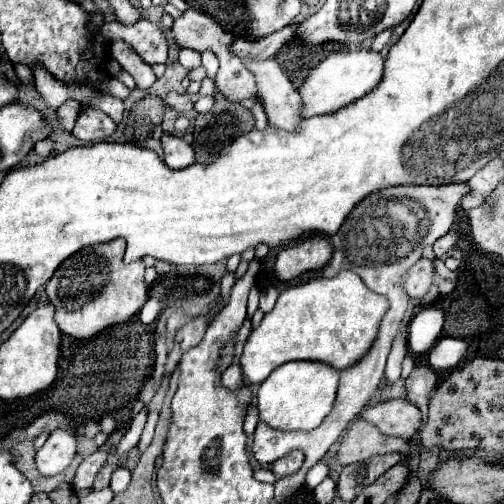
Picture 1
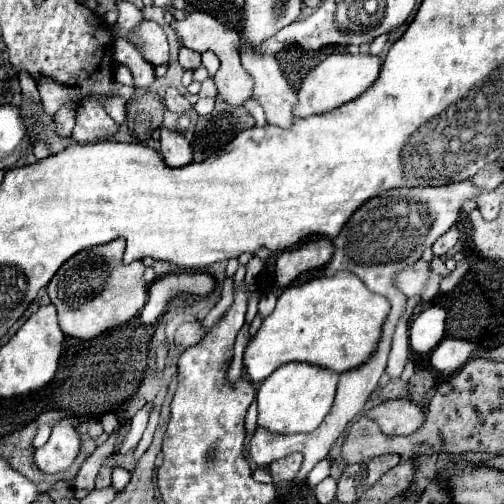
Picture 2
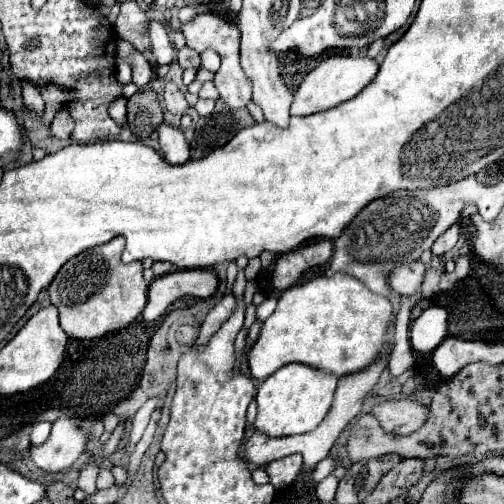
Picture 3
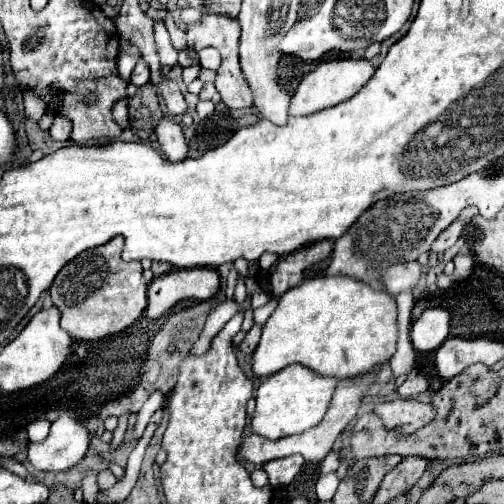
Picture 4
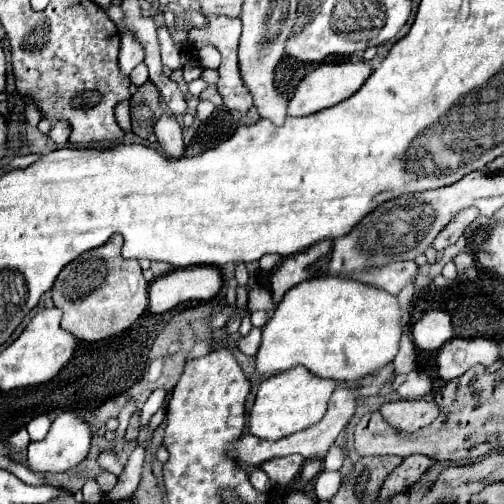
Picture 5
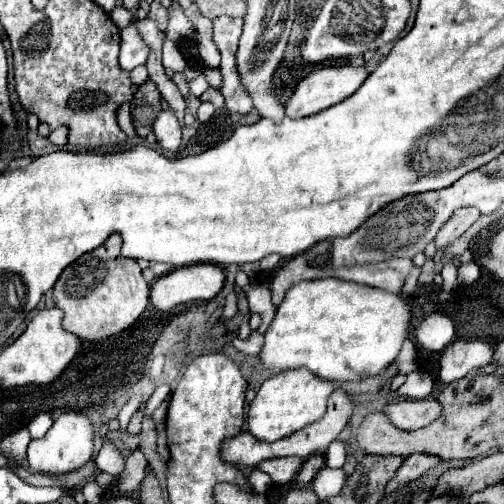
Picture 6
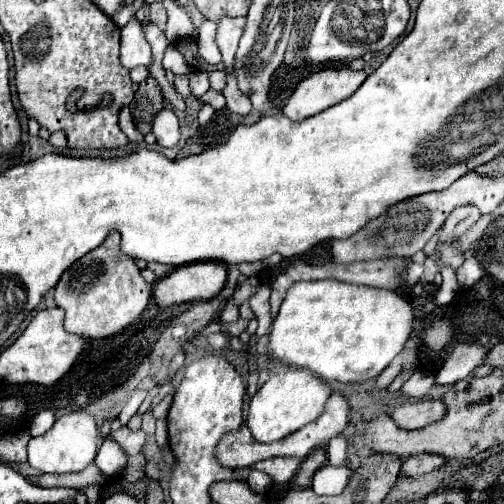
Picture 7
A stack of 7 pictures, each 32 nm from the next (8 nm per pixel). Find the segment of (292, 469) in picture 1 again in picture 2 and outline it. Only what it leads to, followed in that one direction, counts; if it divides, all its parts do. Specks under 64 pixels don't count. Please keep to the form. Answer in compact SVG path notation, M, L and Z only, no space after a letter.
M298 452L296 454L290 454L286 458L280 458L276 462L272 462L268 466L268 472L272 474L272 484L278 486L282 482L290 482L298 474L300 466L302 466L302 456Z

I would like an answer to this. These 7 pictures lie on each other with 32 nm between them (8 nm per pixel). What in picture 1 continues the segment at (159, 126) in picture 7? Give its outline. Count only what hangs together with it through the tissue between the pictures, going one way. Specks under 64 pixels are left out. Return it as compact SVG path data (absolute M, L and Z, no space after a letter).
M162 134L162 150L164 150L164 162L170 168L186 168L194 164L194 150L192 146L180 138L180 136L170 136Z

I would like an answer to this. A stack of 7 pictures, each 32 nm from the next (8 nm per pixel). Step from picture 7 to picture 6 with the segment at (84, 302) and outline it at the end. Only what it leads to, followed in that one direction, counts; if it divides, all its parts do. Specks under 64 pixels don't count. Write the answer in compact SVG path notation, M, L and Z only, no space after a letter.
M112 234L100 248L80 256L58 278L54 286L54 302L64 310L64 330L82 340L102 340L126 330L138 320L148 306L150 284L144 280L140 266L132 258L120 254L122 236Z

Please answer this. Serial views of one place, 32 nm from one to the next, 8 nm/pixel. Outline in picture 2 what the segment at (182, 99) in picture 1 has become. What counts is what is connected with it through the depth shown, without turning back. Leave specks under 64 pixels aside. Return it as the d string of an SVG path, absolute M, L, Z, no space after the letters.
M170 86L170 88L166 90L164 104L166 104L166 108L168 108L170 112L174 112L174 114L184 114L186 110L192 108L192 106L188 104L188 100L186 100L174 86Z

